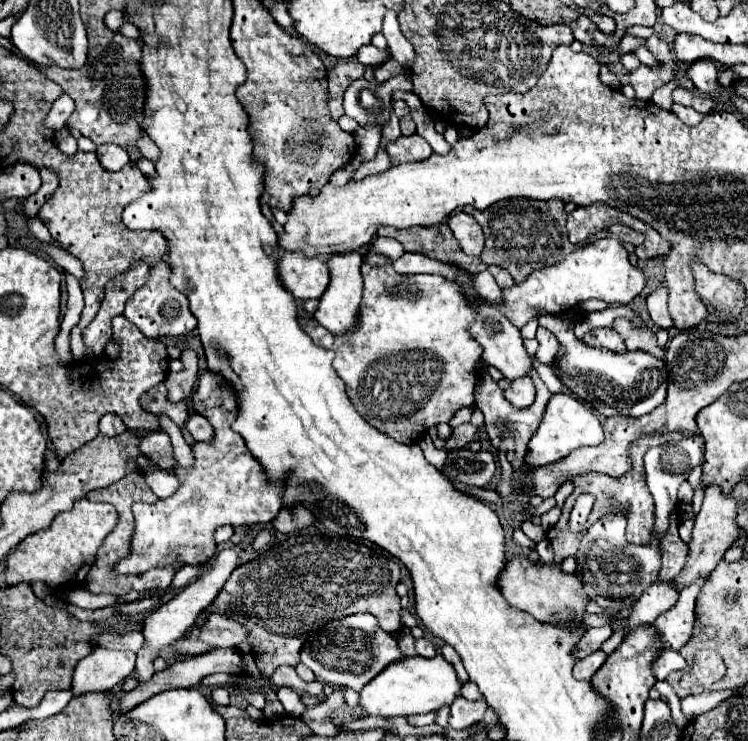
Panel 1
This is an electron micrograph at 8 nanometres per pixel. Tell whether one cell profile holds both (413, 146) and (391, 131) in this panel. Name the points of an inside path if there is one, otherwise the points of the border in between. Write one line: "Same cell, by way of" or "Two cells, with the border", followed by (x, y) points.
Two cells, with the border (386, 151), (387, 145), (389, 143), (392, 143), (394, 140), (397, 140), (399, 139), (399, 137), (402, 136)

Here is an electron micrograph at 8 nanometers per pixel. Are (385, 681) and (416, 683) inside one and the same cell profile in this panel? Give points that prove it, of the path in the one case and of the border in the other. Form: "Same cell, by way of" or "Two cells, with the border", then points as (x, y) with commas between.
Same cell, by way of (401, 679)

